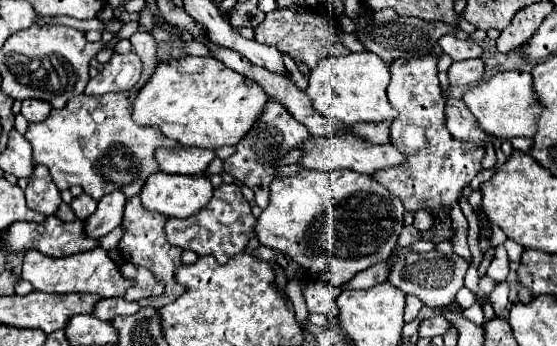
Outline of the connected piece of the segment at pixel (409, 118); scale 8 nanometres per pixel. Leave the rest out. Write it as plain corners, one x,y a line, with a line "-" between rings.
432,53
428,57
416,57
410,61
398,61
390,65
392,81
388,85
388,97
392,107
398,107
398,119
390,125
390,145
398,149
406,159
402,165
380,169
372,175
374,181
384,185
390,193
400,197
406,211
428,211
438,215
442,209
450,209
458,201
460,191
470,185
470,181
484,169
482,157
486,149
458,141
446,129
442,121
442,89
438,83
438,57

